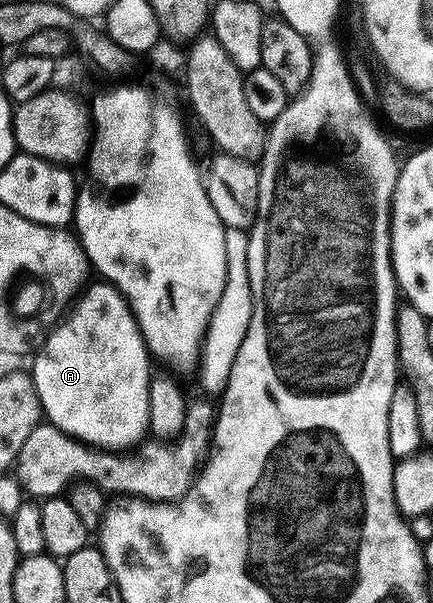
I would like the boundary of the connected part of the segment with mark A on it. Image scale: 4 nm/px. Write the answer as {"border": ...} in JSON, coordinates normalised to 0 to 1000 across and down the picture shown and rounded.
{"border":[[[206,468],[145,524],[150,529],[141,536],[136,531],[109,551],[97,574],[81,584],[83,597],[69,620],[99,687],[122,708],[136,708],[155,721],[217,741],[291,745],[316,736],[333,725],[333,715],[344,713],[342,633],[351,630],[356,615],[342,610],[346,584],[323,557],[323,541],[296,509],[296,498],[256,469],[229,468]]]}

